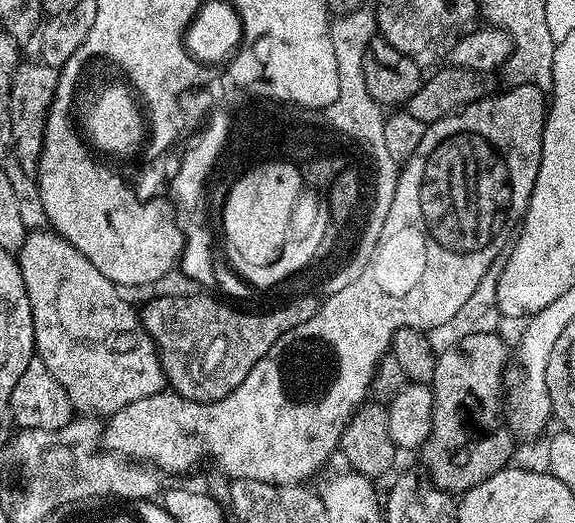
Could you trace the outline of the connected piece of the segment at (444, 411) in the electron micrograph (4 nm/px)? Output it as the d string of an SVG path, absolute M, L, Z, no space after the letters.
M497 331L471 333L463 341L455 341L451 349L440 352L435 365L435 377L431 384L433 389L433 424L427 441L419 448L421 463L426 467L428 478L441 491L454 497L475 489L487 477L495 477L504 467L510 466L513 455L515 436L509 430L503 418L503 396L507 379L503 372L511 363L511 347L500 339Z

